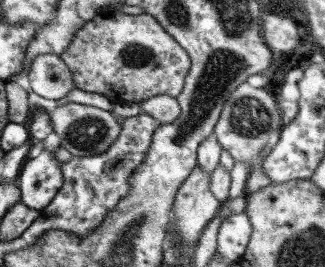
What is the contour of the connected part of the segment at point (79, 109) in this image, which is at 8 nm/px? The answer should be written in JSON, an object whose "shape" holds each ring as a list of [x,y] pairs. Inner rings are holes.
{"shape":[[[73,102],[56,107],[49,114],[49,124],[53,127],[52,131],[58,134],[59,147],[69,152],[73,158],[105,153],[111,144],[115,143],[115,138],[120,131],[120,125],[113,119],[110,112],[85,106],[85,104],[73,104]]]}

